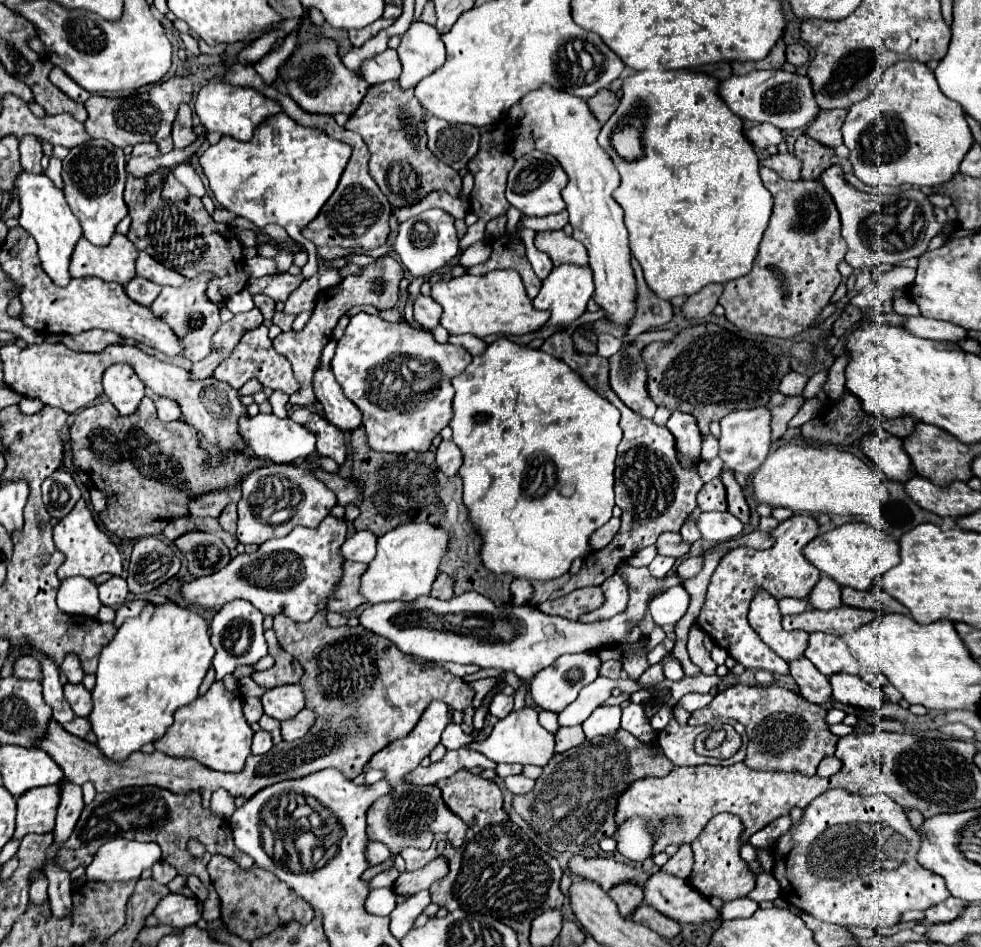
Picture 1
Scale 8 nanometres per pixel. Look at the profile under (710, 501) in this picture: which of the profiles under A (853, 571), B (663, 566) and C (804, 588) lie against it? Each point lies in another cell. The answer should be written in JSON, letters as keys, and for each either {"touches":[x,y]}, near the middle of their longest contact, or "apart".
{"A":"apart","B":"apart","C":"apart"}

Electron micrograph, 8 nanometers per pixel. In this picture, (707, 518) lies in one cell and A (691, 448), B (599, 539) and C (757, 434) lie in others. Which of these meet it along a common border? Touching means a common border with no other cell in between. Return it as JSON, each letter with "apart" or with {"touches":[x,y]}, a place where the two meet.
{"A":"apart","B":"apart","C":"apart"}

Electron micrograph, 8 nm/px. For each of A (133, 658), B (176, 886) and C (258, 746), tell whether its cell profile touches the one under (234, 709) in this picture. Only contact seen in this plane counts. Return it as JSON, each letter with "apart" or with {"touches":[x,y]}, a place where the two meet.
{"A":{"touches":[173,717]},"B":"apart","C":{"touches":[251,743]}}

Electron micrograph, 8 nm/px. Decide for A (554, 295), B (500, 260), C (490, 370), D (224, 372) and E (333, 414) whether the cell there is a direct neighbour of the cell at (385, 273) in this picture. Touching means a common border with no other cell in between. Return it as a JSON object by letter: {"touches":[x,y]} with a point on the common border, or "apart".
{"A":"apart","B":"apart","C":"apart","D":{"touches":[290,366]},"E":{"touches":[316,368]}}

